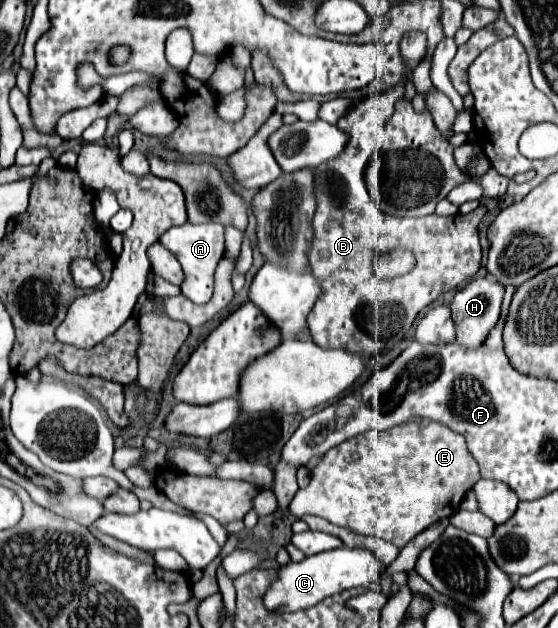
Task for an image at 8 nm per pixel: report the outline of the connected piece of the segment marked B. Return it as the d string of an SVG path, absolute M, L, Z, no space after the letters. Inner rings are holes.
M405 33L399 49L409 73L393 89L355 103L353 109L337 121L337 127L349 137L347 145L335 159L329 159L315 169L317 211L313 217L315 239L309 251L309 263L321 285L321 293L307 317L307 325L319 347L343 347L345 351L363 355L387 353L405 337L419 311L435 303L443 293L473 279L481 265L477 225L485 215L483 207L469 215L457 213L453 217L427 215L421 219L403 219L381 213L369 197L365 167L371 155L383 145L385 125L405 93L405 83L427 53L425 33ZM395 247L411 249L417 257L417 265L403 277L391 281L379 279L375 275L375 265L371 263L373 255Z

